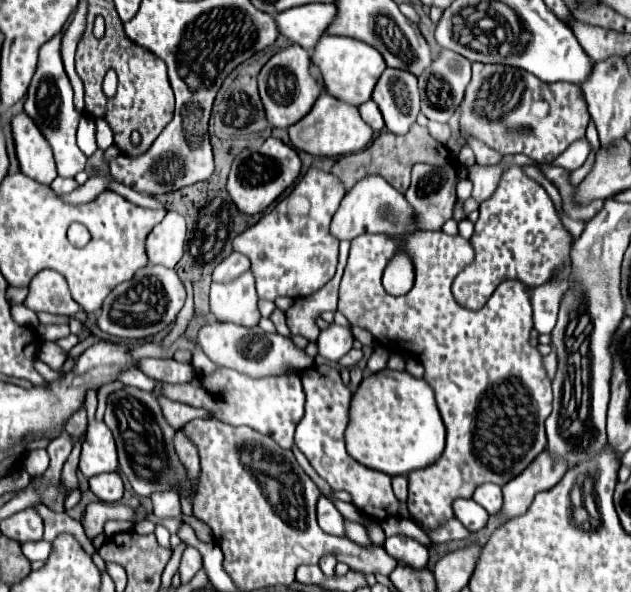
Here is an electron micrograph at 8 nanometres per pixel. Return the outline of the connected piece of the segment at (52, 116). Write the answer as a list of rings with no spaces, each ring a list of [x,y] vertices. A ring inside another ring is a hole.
[[[63,32],[55,34],[55,38],[45,42],[45,46],[41,46],[41,50],[39,50],[37,72],[35,72],[35,76],[31,80],[31,86],[27,90],[25,112],[35,120],[35,124],[43,132],[43,136],[49,140],[49,144],[53,148],[53,154],[55,154],[55,162],[57,162],[57,174],[59,176],[75,176],[77,172],[85,170],[87,158],[75,142],[75,132],[77,132],[77,124],[79,124],[81,114],[75,110],[73,88],[71,88],[69,78],[63,70],[61,38],[63,38]]]

